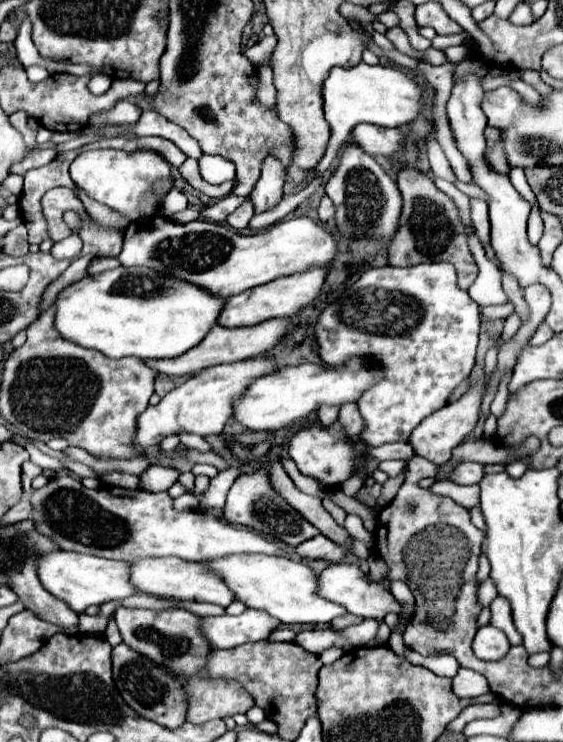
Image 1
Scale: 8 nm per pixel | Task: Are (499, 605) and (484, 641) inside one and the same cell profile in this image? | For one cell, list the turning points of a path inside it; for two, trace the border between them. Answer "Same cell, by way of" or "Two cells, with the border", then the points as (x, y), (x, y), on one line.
Two cells, with the border (490, 624), (494, 627), (497, 627), (498, 629), (501, 629), (506, 634), (508, 641), (510, 641), (511, 643), (511, 646)

